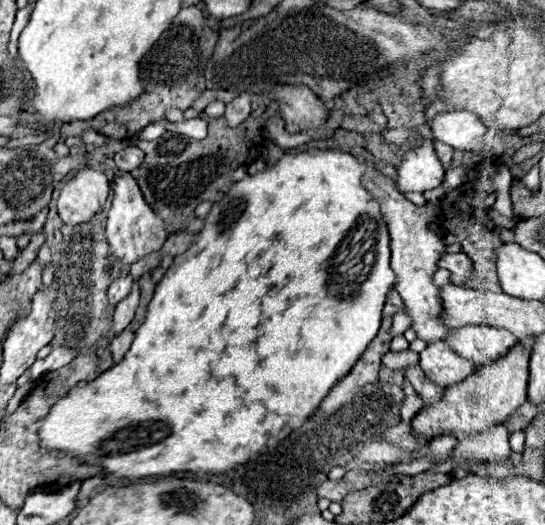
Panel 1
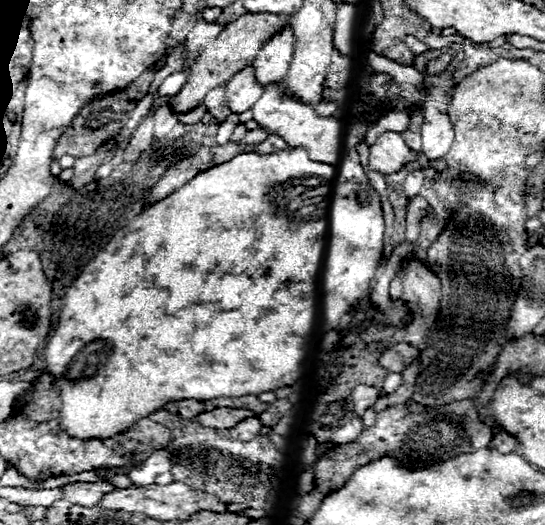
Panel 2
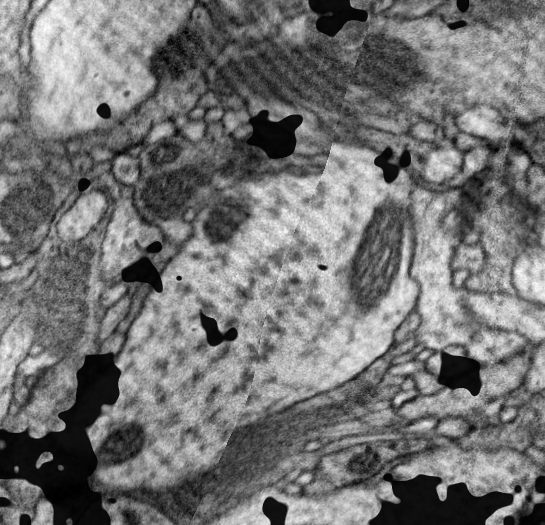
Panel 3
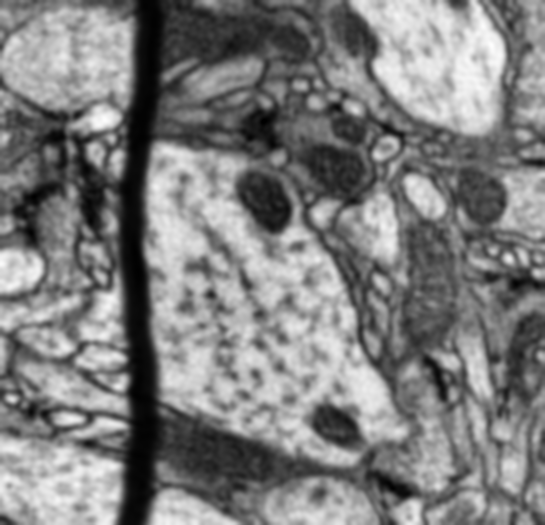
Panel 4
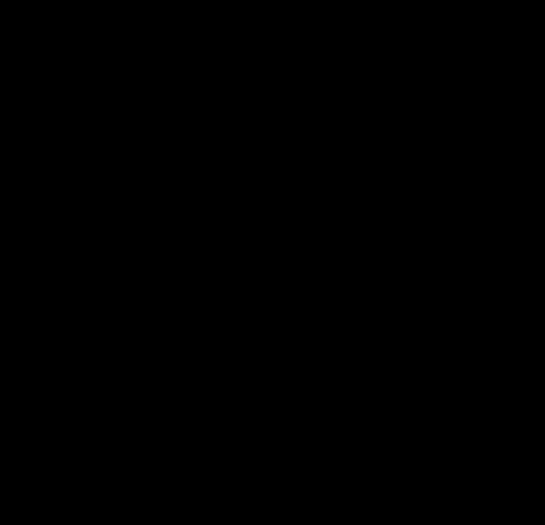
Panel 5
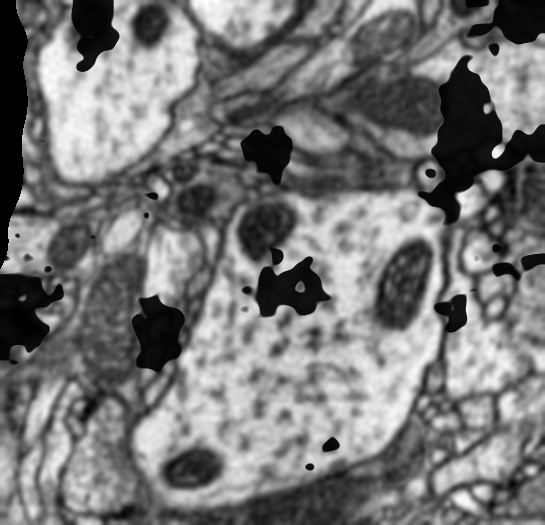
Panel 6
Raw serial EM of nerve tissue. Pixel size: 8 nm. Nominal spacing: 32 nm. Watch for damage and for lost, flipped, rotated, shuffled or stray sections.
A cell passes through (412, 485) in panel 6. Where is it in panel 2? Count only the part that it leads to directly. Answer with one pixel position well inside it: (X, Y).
(163, 119)

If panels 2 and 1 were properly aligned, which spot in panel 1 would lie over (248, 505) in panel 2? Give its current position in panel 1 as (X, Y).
(48, 272)

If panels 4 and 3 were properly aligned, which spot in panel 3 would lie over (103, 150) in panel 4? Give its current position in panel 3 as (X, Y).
(469, 154)

